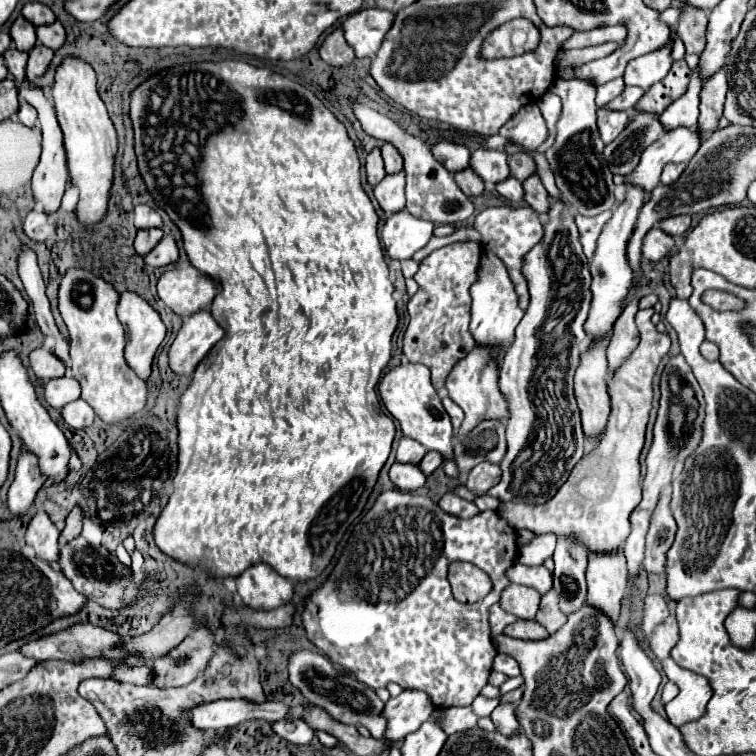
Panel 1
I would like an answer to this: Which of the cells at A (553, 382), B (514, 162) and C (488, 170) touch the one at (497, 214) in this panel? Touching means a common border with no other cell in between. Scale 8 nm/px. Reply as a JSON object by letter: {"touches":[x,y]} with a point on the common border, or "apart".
{"A":{"touches":[522,265]},"B":"apart","C":"apart"}

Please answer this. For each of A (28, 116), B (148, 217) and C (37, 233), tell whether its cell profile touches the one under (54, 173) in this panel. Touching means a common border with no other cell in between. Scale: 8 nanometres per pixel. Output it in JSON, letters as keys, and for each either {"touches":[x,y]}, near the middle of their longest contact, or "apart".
{"A":{"touches":[33,107]},"B":"apart","C":{"touches":[43,210]}}

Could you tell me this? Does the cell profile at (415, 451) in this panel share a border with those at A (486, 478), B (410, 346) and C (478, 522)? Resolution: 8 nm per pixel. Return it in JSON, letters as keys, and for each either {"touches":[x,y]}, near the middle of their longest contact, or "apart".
{"A":"apart","B":"apart","C":"apart"}

